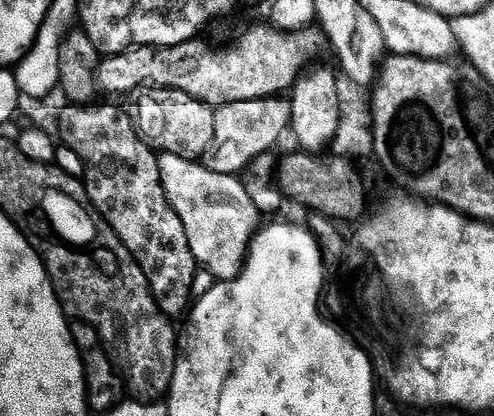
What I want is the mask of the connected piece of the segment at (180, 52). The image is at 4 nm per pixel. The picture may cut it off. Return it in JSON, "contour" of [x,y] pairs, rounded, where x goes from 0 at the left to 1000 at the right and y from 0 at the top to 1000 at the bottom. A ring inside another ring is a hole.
{"contour":[[[538,55],[494,72],[468,108],[443,118],[409,96],[334,113],[273,113],[209,135],[198,149],[198,212],[231,233],[277,214],[346,214],[352,228],[427,257],[494,248],[593,214],[597,195],[613,183],[611,163],[650,132],[652,108],[656,118],[656,89],[642,67],[579,77]]]}

